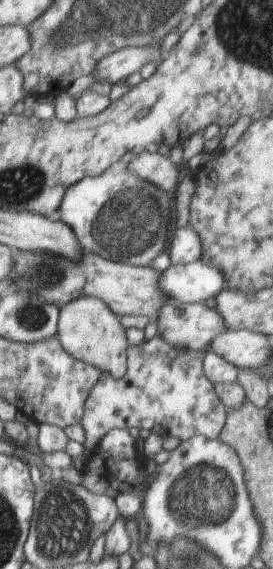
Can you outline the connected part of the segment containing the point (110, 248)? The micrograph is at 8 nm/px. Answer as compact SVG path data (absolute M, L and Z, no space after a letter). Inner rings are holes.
M124 161L113 163L102 175L77 181L63 194L59 220L74 231L85 253L142 267L170 247L174 196L138 175L130 175Z

